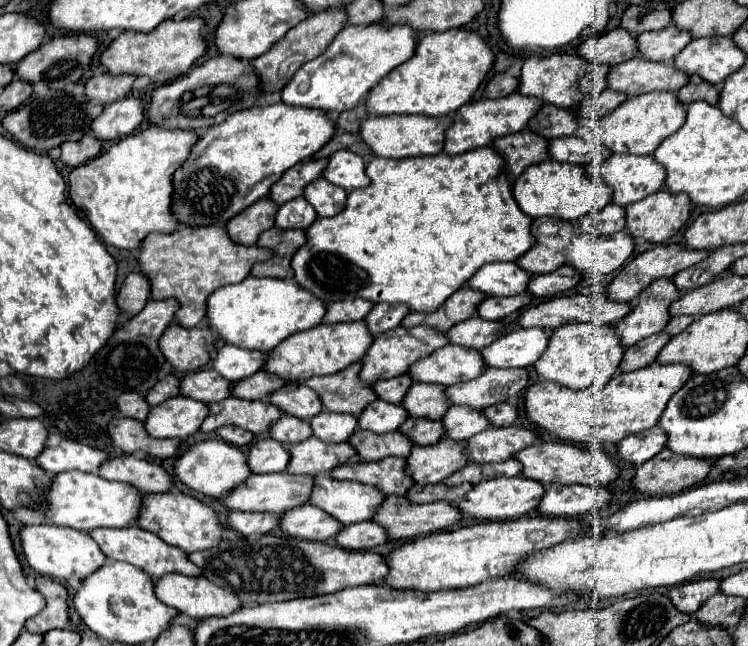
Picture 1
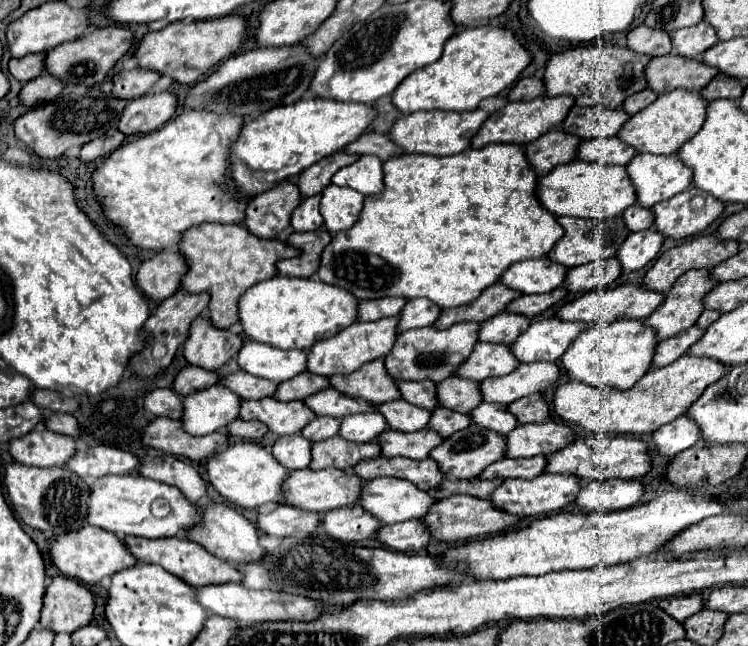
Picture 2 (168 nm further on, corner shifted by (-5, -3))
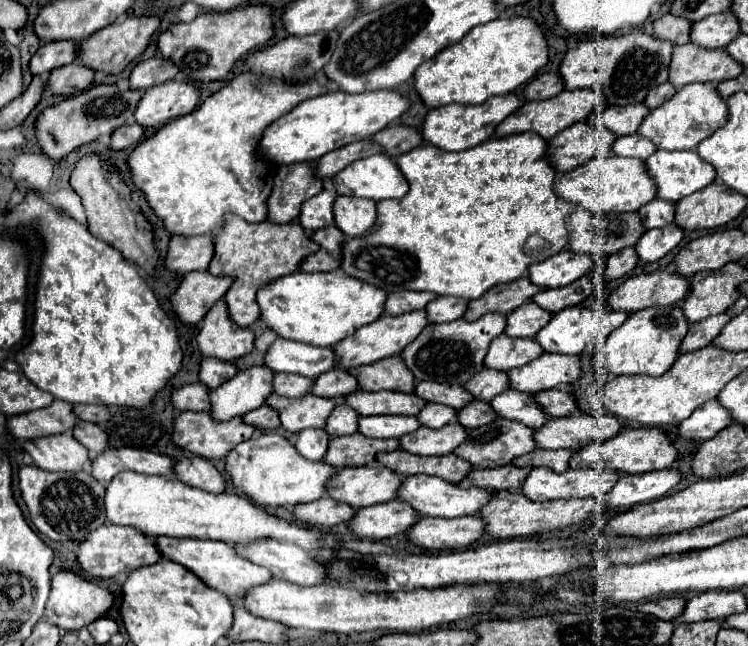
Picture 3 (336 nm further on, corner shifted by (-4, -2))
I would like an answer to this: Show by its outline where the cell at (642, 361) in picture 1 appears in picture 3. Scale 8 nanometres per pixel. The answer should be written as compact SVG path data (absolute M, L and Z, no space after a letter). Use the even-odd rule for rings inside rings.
M722 313L722 315L714 315L714 317L706 317L698 323L694 323L694 327L690 327L684 343L680 345L682 353L688 353L688 351L696 351L696 349L702 349L706 345L710 345L724 329L724 325L730 321L732 317Z

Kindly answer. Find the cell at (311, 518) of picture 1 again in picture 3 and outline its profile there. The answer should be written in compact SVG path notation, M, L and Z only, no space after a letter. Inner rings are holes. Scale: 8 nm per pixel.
M390 501L390 503L380 503L372 507L358 509L354 519L348 523L350 529L360 537L360 539L386 539L398 533L410 531L414 523L420 519L420 513L412 509L406 501Z

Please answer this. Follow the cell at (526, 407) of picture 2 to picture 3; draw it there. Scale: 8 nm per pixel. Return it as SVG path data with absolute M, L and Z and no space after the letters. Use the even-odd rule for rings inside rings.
M548 389L548 391L542 391L542 393L536 393L536 401L544 409L548 409L548 413L552 417L566 417L566 415L578 411L576 397L572 393L560 391L560 389Z

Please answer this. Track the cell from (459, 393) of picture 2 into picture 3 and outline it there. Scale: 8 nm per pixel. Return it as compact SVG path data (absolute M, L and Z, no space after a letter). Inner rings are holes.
M484 369L480 371L480 375L476 375L476 379L470 379L464 387L468 387L468 391L472 391L478 401L490 403L496 395L510 389L510 379L506 371Z

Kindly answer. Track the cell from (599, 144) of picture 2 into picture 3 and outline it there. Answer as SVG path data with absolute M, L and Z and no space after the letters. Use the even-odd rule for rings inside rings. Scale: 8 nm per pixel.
M626 135L618 137L612 145L612 153L618 157L636 157L636 159L648 159L656 147L650 143L650 139L644 139L642 135Z

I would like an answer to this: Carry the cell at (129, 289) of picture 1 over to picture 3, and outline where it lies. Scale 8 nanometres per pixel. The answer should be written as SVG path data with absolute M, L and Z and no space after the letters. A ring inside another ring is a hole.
M172 235L166 267L176 273L190 273L208 269L214 257L214 235Z

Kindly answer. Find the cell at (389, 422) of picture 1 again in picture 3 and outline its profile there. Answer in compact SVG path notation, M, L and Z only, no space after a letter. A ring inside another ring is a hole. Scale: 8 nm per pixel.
M428 403L428 407L424 407L424 411L420 411L418 417L420 417L420 423L426 427L444 427L458 419L458 411L448 405Z

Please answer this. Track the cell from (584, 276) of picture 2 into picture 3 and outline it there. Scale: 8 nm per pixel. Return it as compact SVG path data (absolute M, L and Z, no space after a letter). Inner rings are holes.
M626 247L624 251L618 251L616 255L610 255L600 271L594 269L594 275L598 273L606 281L612 281L612 279L620 279L620 277L628 275L636 265L638 265L638 253L636 253L636 249L634 247Z

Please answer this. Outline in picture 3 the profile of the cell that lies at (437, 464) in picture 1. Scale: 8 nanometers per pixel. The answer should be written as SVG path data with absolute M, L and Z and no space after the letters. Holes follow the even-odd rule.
M496 419L488 425L482 425L478 429L472 429L468 433L468 441L462 443L462 447L458 447L454 451L454 455L466 459L472 463L474 469L490 469L490 467L500 467L500 465L508 465L512 463L512 459L534 451L538 445L534 441L534 429L526 427L524 423L516 423L516 421L508 421L508 419Z

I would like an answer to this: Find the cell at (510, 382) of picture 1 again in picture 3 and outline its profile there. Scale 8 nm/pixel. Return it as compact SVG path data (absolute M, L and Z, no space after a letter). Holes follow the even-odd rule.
M544 353L540 359L524 367L516 367L508 371L512 389L520 387L536 387L526 389L528 393L540 393L546 389L554 389L560 385L570 385L582 375L582 357L578 355L562 355L562 353Z

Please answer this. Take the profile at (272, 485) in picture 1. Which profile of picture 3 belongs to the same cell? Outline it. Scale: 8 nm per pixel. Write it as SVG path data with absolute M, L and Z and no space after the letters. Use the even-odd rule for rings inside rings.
M384 465L346 467L336 471L328 483L328 497L348 503L356 509L396 499L404 475L390 471Z

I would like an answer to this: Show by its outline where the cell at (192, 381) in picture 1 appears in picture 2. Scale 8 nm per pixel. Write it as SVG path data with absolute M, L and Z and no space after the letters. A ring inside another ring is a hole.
M235 372L219 380L225 388L229 388L233 394L237 394L241 400L261 400L265 396L273 394L273 388L277 384L269 380L259 380L257 376L249 376L245 372Z

